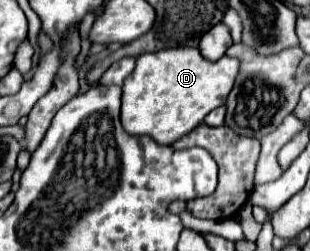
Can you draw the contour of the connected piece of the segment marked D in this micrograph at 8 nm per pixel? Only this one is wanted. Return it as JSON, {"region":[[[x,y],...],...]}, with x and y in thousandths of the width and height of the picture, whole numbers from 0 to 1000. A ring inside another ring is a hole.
{"region":[[[568,187],[452,219],[432,291],[413,299],[394,339],[387,482],[400,522],[413,538],[477,538],[510,578],[548,578],[639,506],[684,434],[723,418],[768,259],[761,235],[729,219],[677,251],[632,187]]]}

